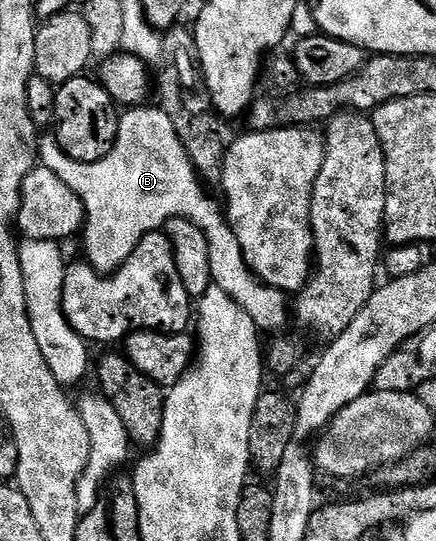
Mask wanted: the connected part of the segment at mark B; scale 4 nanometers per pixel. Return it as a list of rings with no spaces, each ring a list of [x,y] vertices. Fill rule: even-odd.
[[[147,104],[145,106],[135,106],[127,109],[125,113],[119,117],[118,120],[118,135],[114,141],[112,152],[108,152],[108,156],[104,156],[98,162],[77,162],[69,158],[53,137],[43,137],[40,142],[40,162],[41,165],[47,166],[52,172],[56,172],[56,176],[60,176],[60,180],[64,180],[64,184],[68,184],[68,188],[72,188],[72,192],[76,192],[76,196],[80,196],[80,200],[86,209],[86,224],[81,231],[80,239],[86,245],[86,254],[84,254],[85,261],[89,262],[99,274],[113,274],[115,270],[121,268],[128,260],[128,256],[132,256],[132,252],[136,248],[136,244],[140,244],[140,240],[145,234],[152,234],[161,231],[168,220],[173,218],[183,218],[192,224],[196,224],[196,228],[200,228],[200,232],[204,232],[204,240],[208,240],[208,256],[212,260],[212,280],[215,286],[224,288],[224,292],[228,292],[228,296],[232,296],[232,300],[236,300],[236,304],[240,304],[240,308],[244,308],[244,312],[248,312],[248,316],[252,316],[252,320],[257,324],[259,331],[266,332],[268,329],[278,330],[286,322],[286,298],[288,298],[287,291],[277,290],[266,283],[261,282],[256,275],[248,268],[248,264],[244,260],[244,252],[240,248],[240,242],[236,240],[234,230],[231,228],[229,221],[224,213],[223,207],[214,198],[209,198],[206,195],[207,187],[203,185],[198,177],[197,169],[191,159],[190,152],[180,140],[180,136],[176,136],[176,128],[172,124],[172,120],[168,120],[168,116],[157,105]]]

